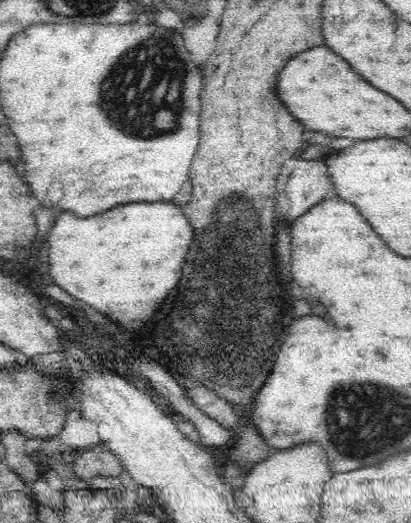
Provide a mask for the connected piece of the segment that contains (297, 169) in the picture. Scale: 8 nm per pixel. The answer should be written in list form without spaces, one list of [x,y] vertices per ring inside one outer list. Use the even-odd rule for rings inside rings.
[[[324,158],[296,160],[285,188],[286,197],[290,200],[289,208],[281,212],[280,220],[293,222],[306,213],[306,209],[331,195],[333,185],[327,171]]]

